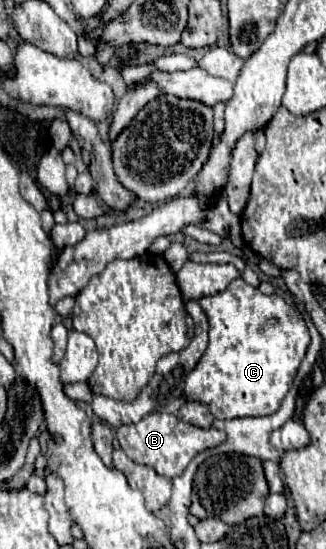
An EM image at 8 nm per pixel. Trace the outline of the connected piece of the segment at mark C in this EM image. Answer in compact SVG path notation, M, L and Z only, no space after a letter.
M243 278L233 280L229 288L225 288L217 296L201 298L199 304L203 306L209 318L209 346L199 364L187 374L185 380L187 398L205 404L209 412L219 420L273 414L279 408L285 394L289 392L297 368L309 346L309 332L301 314L293 306L289 306L283 298L275 294L265 296L259 292L259 288L249 286Z

